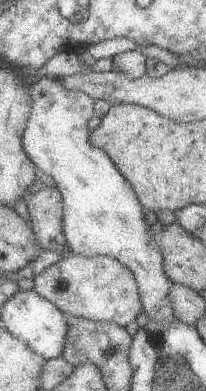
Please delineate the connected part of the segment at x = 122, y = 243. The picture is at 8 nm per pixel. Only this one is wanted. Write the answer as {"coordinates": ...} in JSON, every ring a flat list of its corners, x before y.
{"coordinates":[[42,77,37,84,30,86,33,96,33,117,29,120,25,132,25,150,41,172,50,175,63,192,65,200,65,232,71,251,88,258,111,256,136,273,140,283,141,299,145,313,155,322,173,322,173,303,169,300,169,290,174,282,165,274,164,254,161,252,157,236,151,234,150,226,145,220,145,209,137,198,135,186,123,175,120,167,111,158,107,150,93,144,93,130,90,126,97,117,96,99,84,91,75,91,65,86,63,80]]}

